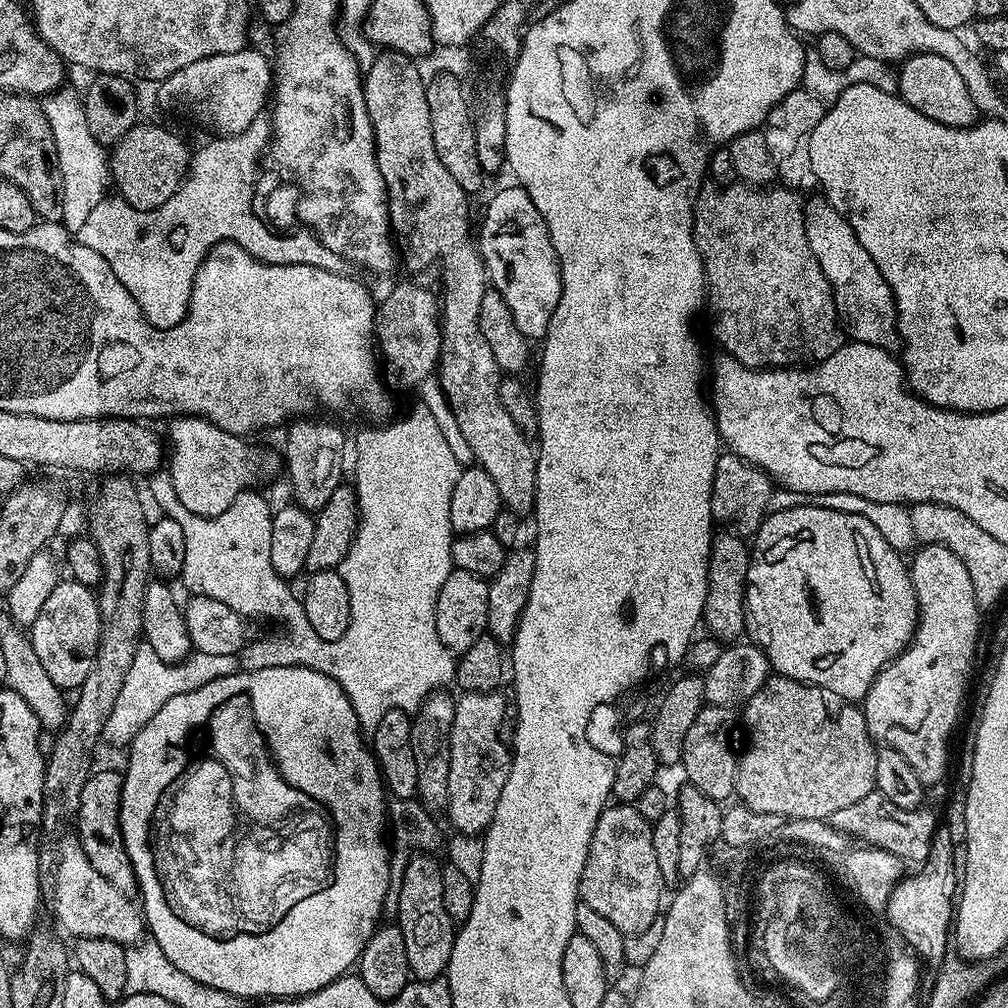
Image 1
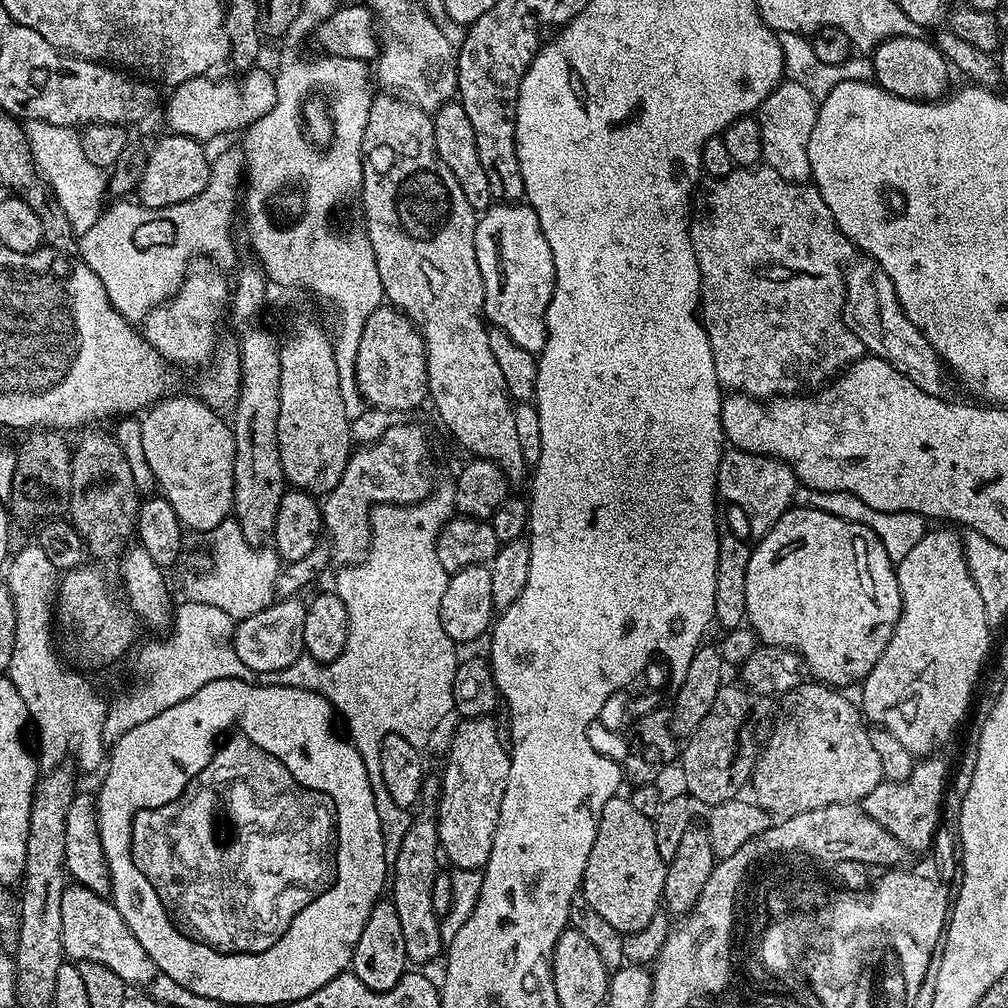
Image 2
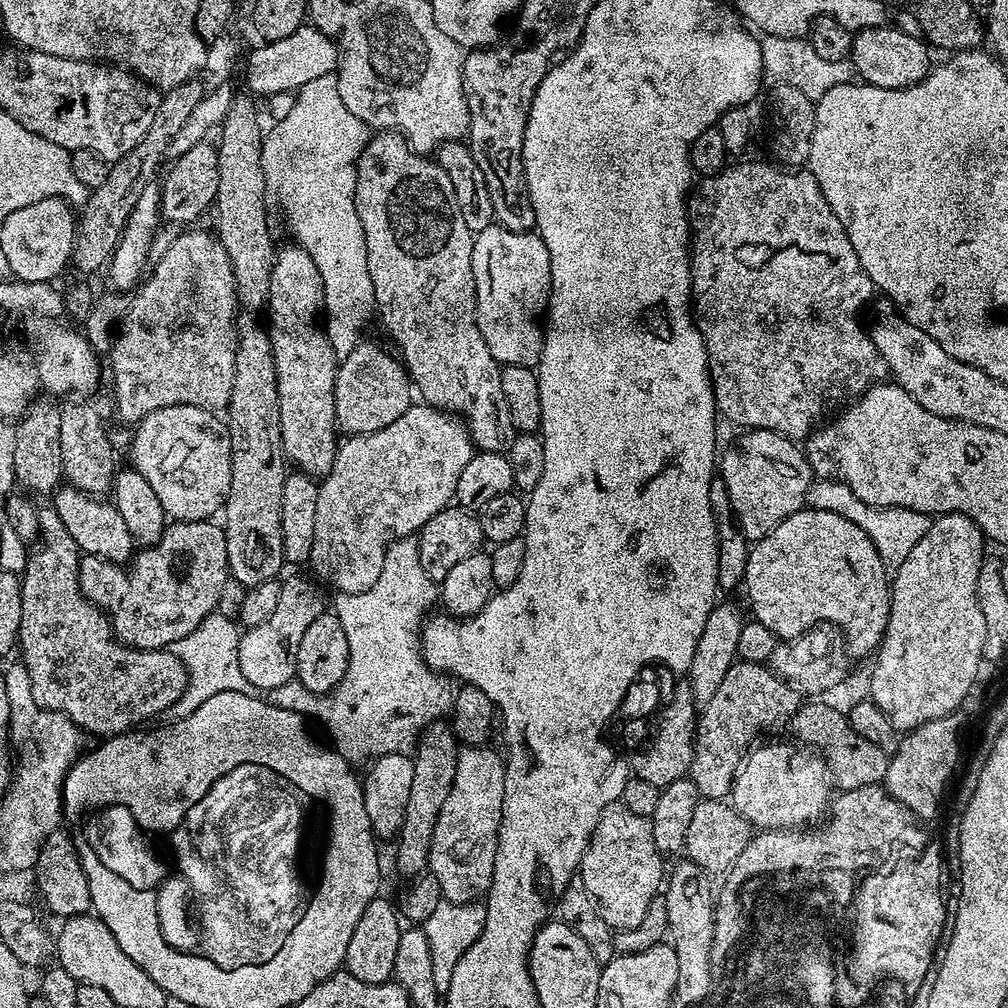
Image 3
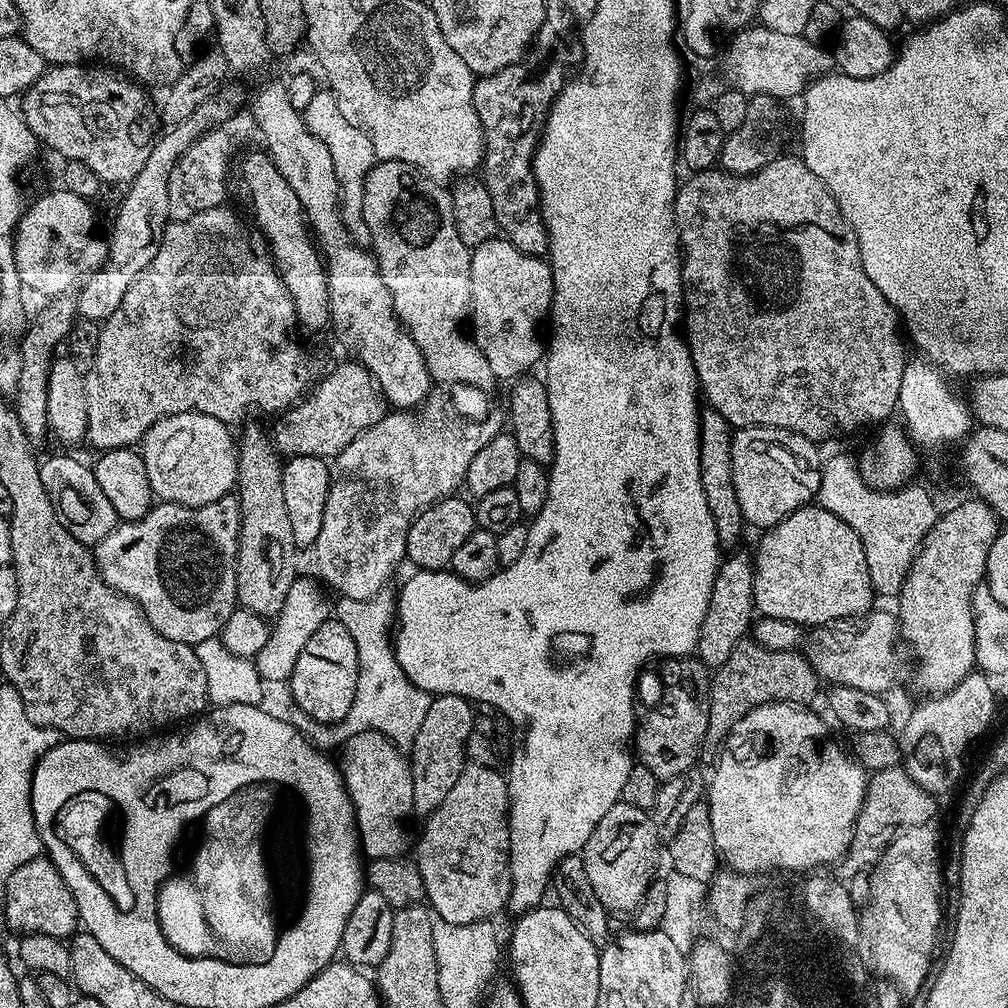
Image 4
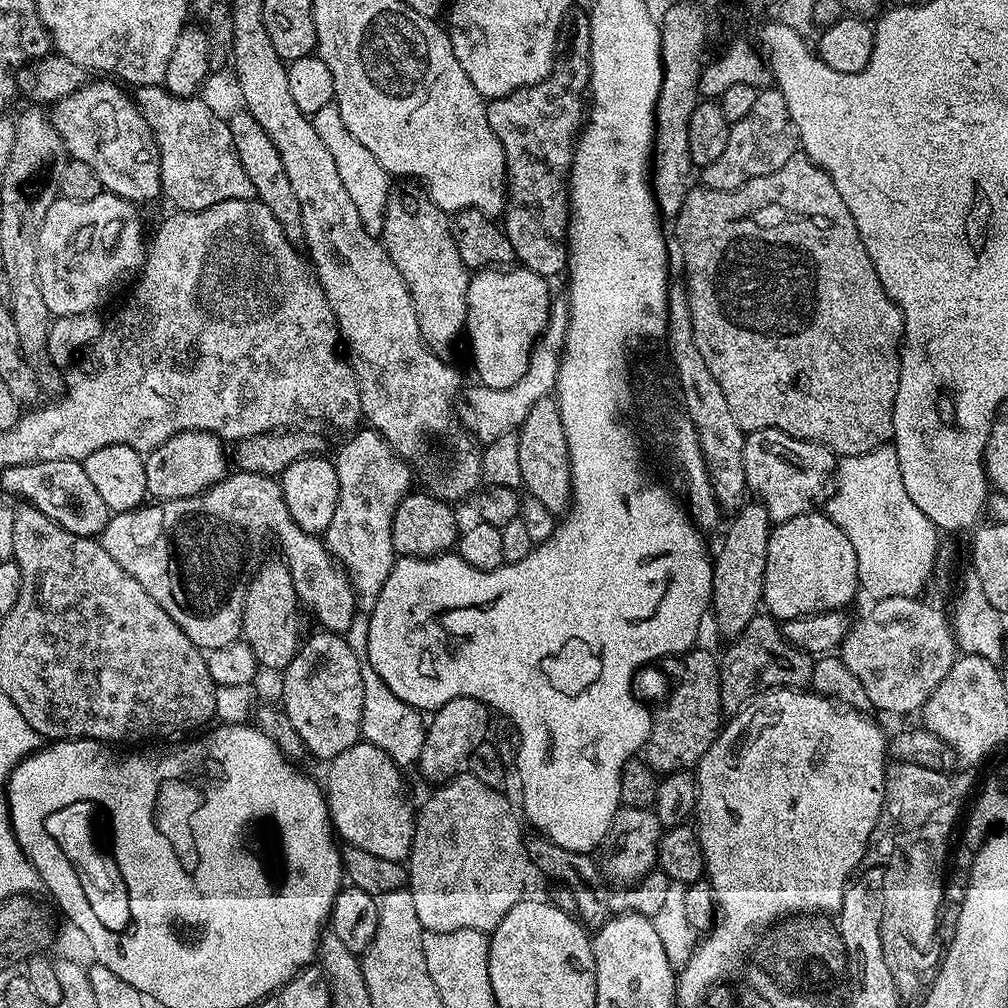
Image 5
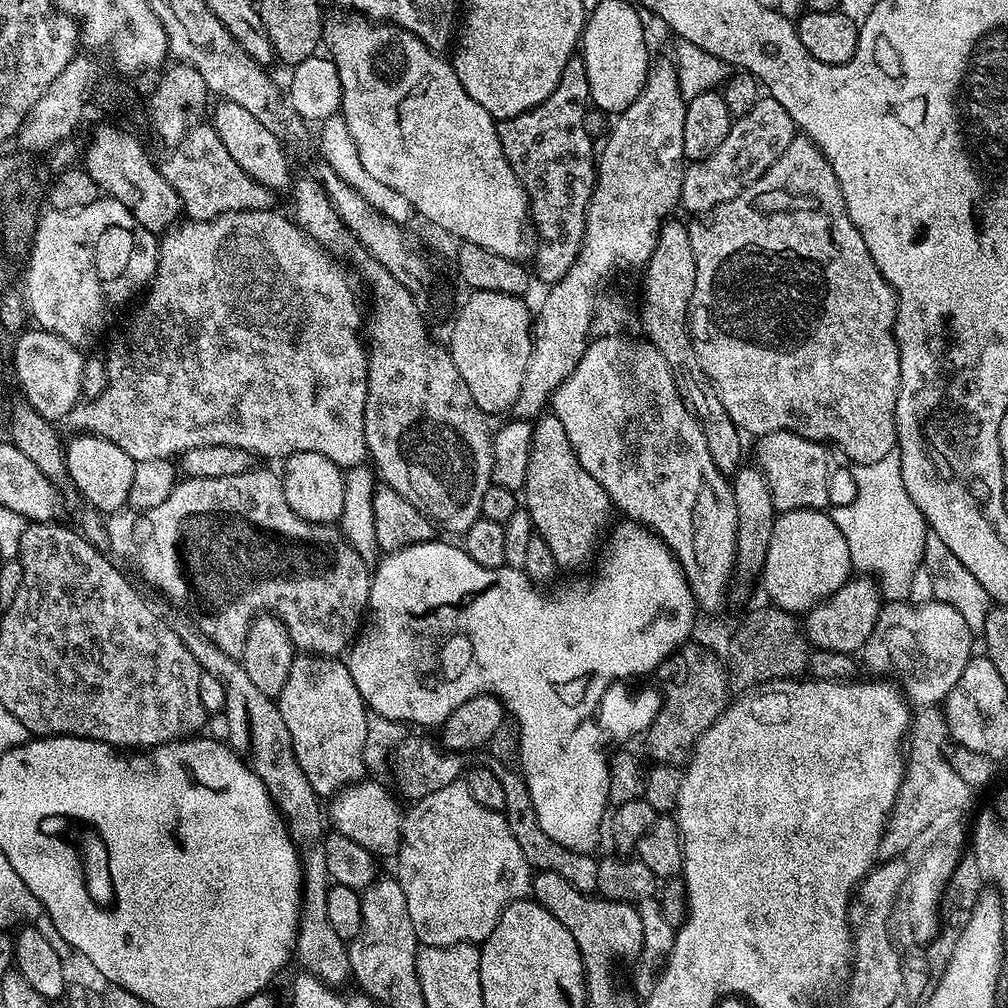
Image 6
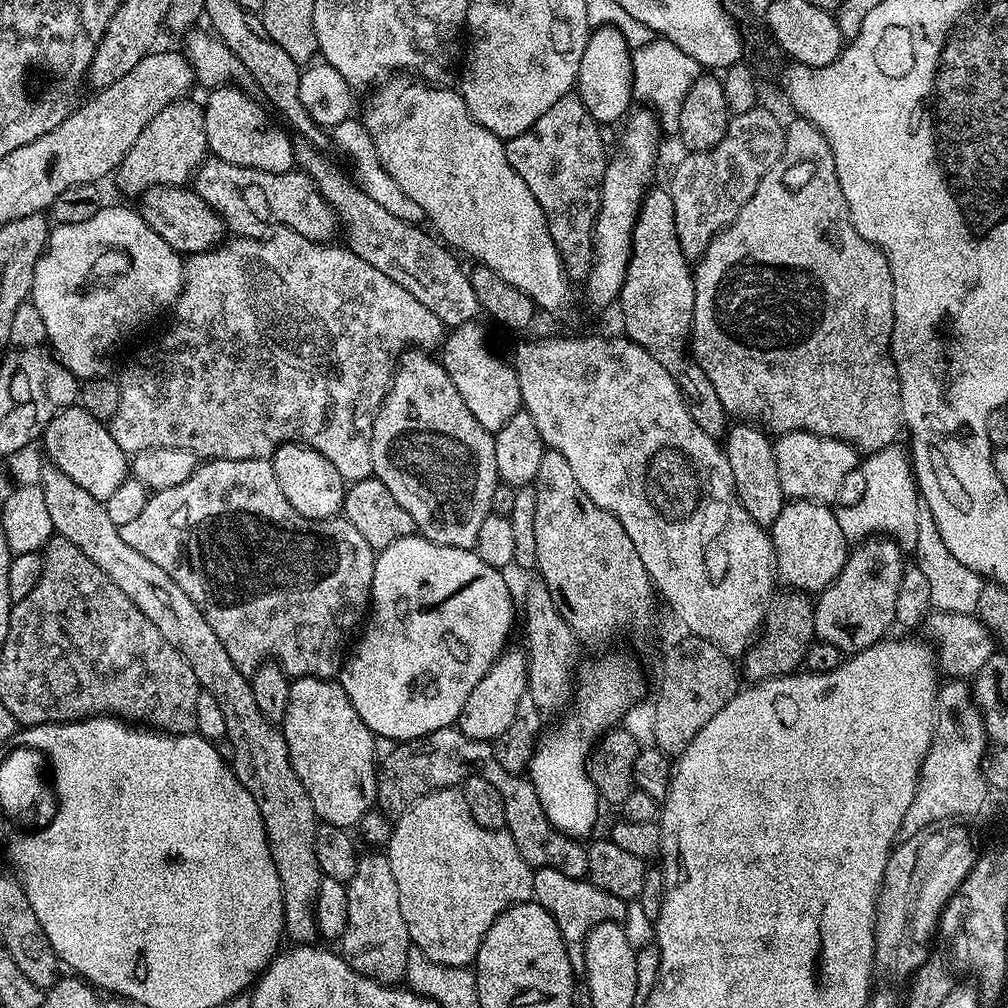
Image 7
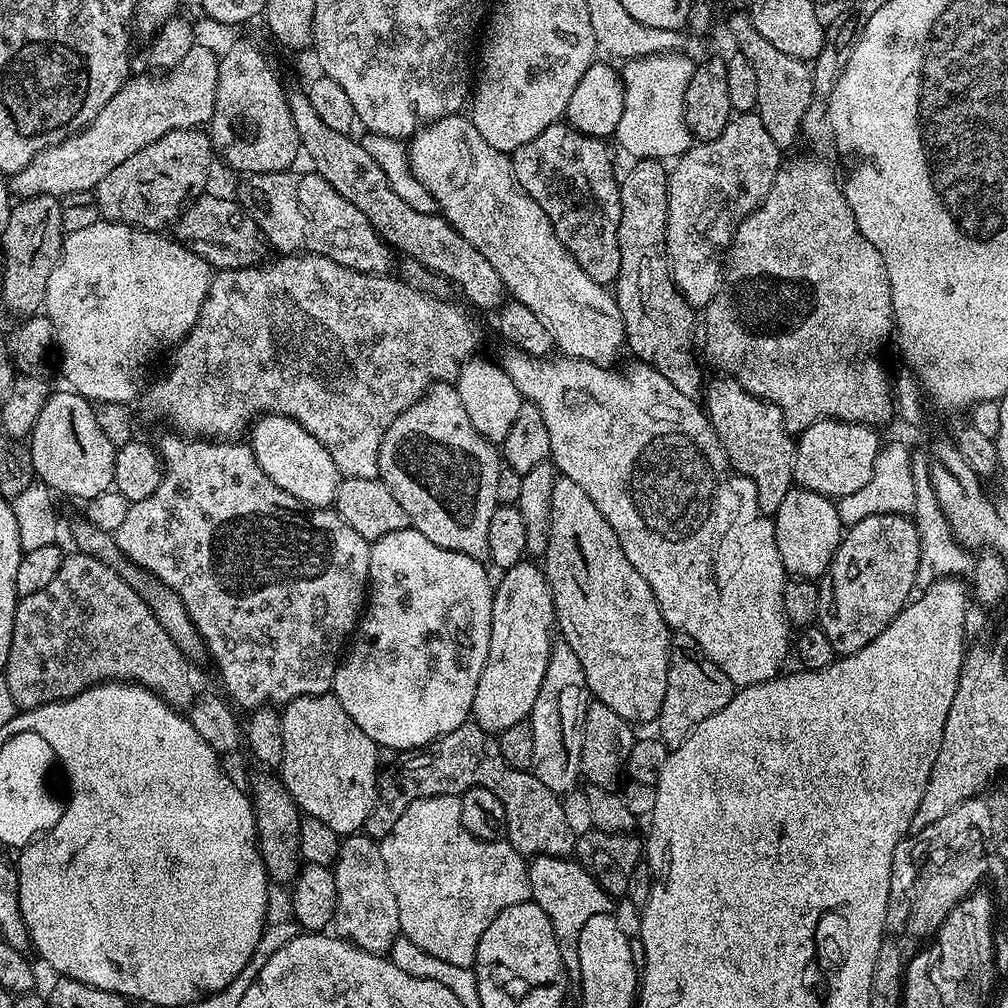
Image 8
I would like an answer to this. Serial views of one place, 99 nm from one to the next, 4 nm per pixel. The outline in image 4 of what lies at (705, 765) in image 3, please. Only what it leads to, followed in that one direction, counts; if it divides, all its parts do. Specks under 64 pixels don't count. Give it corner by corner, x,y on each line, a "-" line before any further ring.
745,638
734,646
730,658
726,658
724,665
715,669
711,677
707,743
719,745
727,740
733,726
746,714
750,714
750,710
763,704
787,702
797,706
811,705
820,687
822,681
810,666
807,655
799,651
766,650
758,646
755,640

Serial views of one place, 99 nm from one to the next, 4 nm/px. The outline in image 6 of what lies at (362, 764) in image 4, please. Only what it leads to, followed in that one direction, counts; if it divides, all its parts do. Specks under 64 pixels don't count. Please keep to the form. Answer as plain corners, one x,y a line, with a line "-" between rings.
365,778
355,784
349,784
347,788
331,797
330,824
335,831
372,852
374,857
392,858
400,850
401,801
391,791
388,793
376,780
379,779

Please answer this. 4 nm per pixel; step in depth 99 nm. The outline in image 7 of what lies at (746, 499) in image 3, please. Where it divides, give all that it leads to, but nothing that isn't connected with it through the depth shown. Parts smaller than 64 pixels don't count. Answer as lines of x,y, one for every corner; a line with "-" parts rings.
781,432
775,437
774,447
778,462
778,482
782,482
782,490
789,501
812,500
815,504
835,505
848,475
855,473
858,468
857,449
844,440
835,440
829,436
819,436
813,432

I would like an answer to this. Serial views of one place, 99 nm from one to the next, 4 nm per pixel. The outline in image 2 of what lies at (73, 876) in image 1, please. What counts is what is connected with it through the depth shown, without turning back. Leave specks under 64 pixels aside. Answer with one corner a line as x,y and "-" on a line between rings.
75,882
69,883
62,894
62,946
69,961
102,962
102,966
110,966
128,986
151,985
158,975
156,963
142,950
142,942
130,934
130,926
126,926
111,899

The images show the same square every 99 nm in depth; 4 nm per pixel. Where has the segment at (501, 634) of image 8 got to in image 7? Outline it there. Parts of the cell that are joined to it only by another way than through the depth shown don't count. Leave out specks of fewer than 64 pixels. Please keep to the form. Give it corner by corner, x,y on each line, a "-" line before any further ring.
505,650
499,658
490,666
490,670
470,690
470,698
466,698
466,706
462,706
462,714
458,721
458,727
466,738
475,740
493,741
498,734
503,734
509,728
510,722
520,715
522,705
525,703
528,691
528,658
523,651
511,652

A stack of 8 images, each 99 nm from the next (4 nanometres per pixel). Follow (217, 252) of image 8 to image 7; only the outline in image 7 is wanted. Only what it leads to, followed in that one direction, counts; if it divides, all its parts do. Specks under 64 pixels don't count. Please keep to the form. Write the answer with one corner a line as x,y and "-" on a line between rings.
167,184
147,188
144,195
139,197
138,211
150,230
154,230
154,234
158,234
166,246
181,254
204,252
221,243
226,236
224,219
210,206
206,206
200,195
188,186

